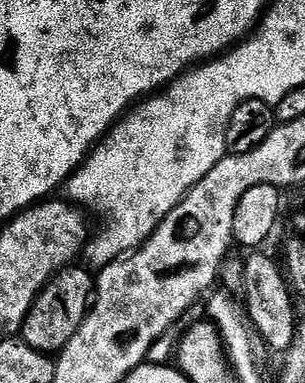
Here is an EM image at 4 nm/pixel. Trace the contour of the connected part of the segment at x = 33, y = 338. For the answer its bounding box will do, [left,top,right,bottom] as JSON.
[22,267,94,354]

